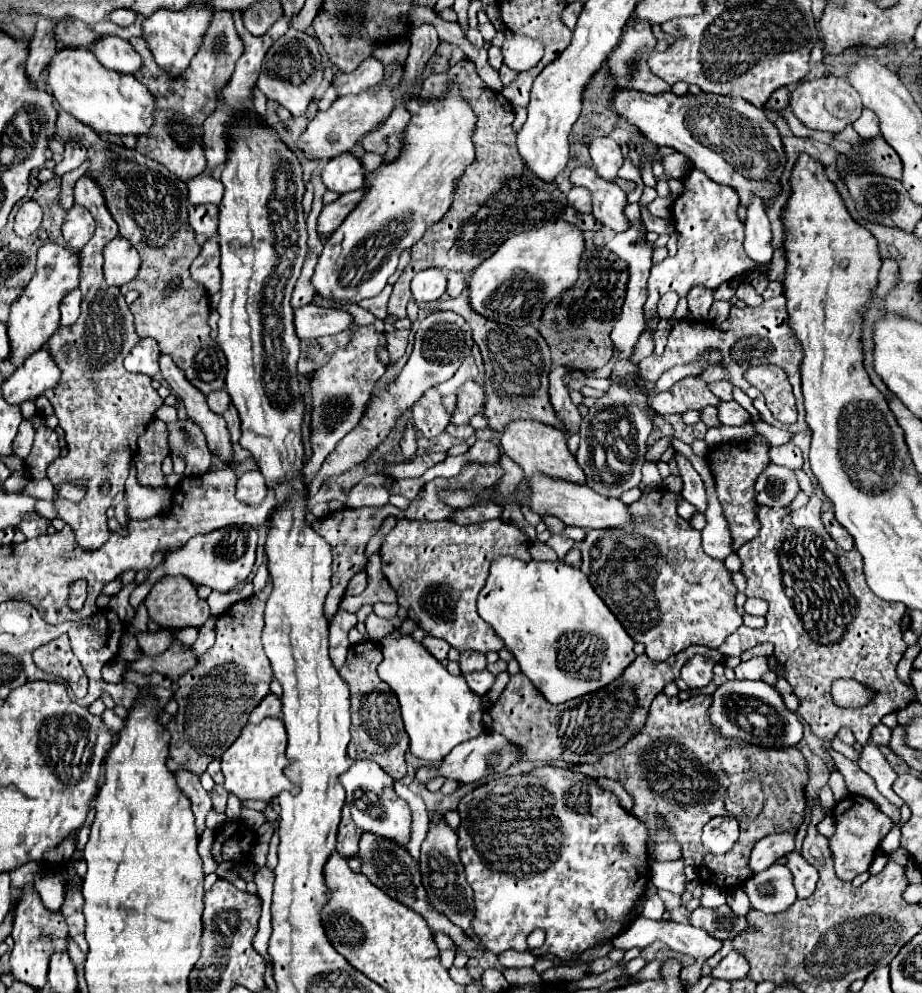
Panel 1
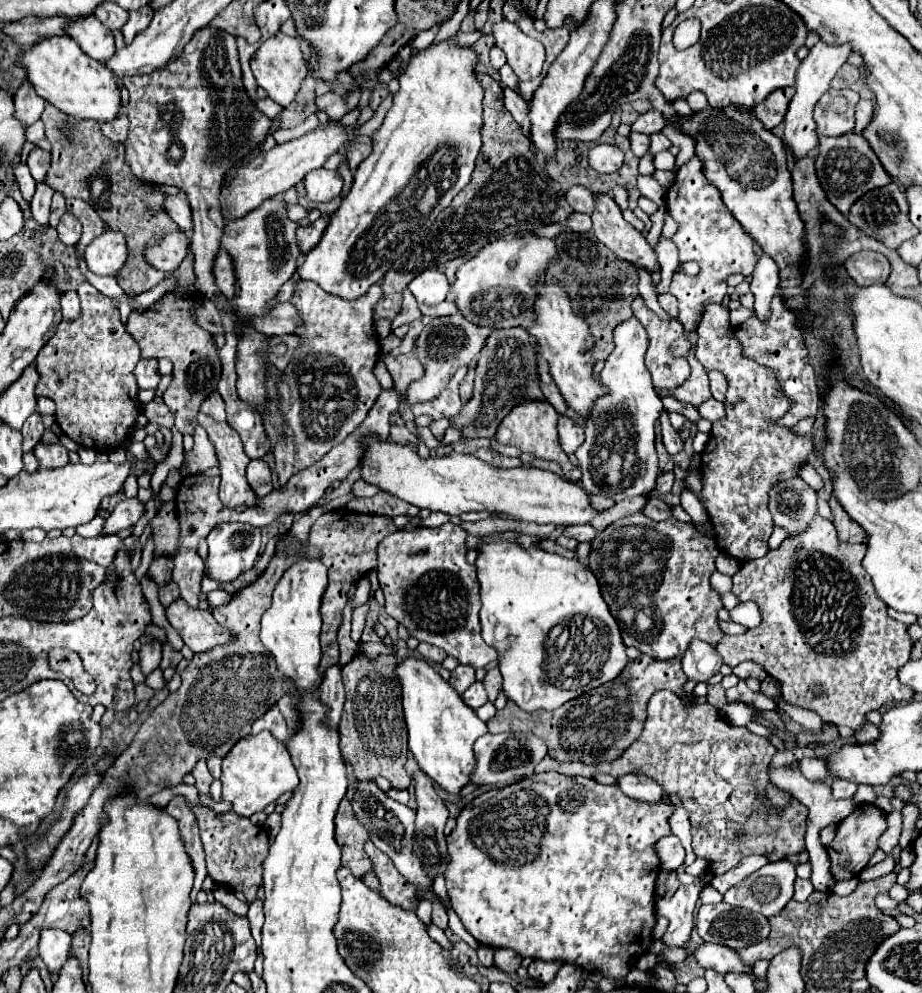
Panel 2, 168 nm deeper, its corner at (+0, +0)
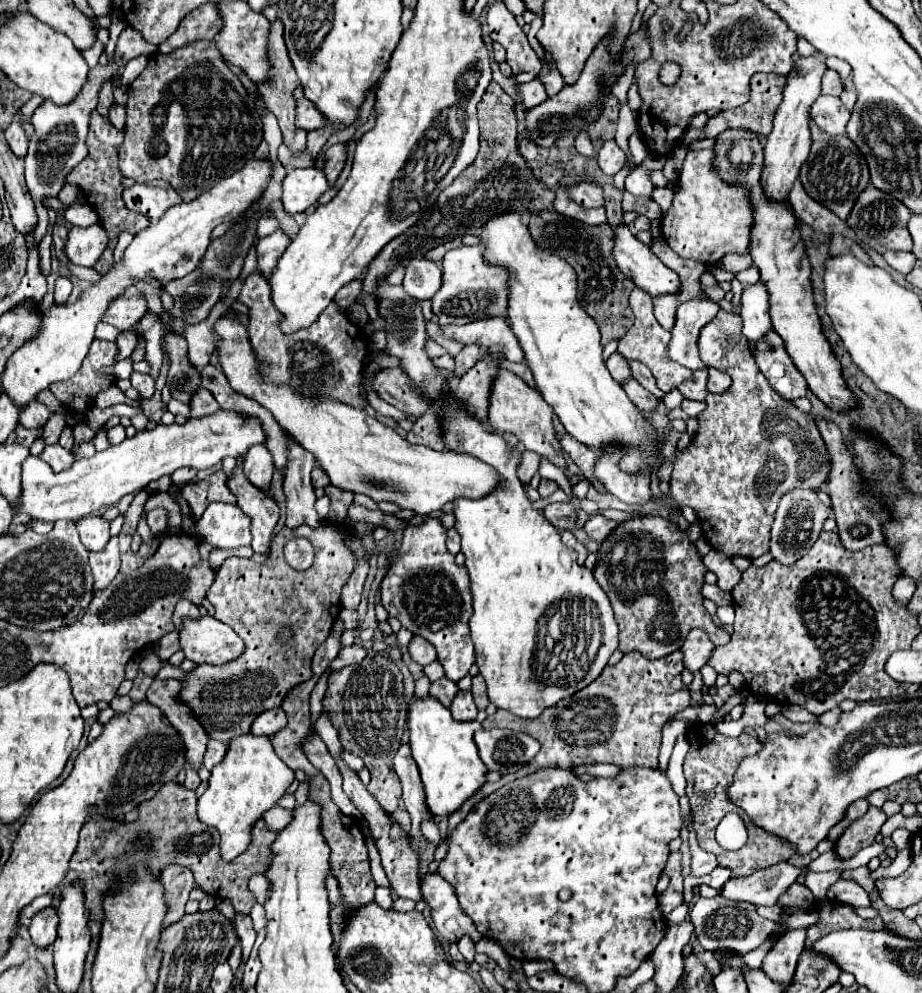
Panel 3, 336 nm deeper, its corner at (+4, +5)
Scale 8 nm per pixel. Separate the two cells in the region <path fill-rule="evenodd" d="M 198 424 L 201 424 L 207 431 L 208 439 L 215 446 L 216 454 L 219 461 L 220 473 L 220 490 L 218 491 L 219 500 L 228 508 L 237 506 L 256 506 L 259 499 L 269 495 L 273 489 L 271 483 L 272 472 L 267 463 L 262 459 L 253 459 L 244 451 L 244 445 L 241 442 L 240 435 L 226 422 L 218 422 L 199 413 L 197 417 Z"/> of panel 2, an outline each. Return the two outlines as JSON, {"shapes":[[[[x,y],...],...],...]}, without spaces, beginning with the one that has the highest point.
{"shapes":[[[[199,413],[197,417],[198,424],[201,424],[205,431],[207,431],[208,439],[212,445],[215,446],[216,454],[219,461],[220,473],[220,490],[218,491],[219,500],[223,505],[228,508],[234,508],[237,506],[256,506],[258,505],[259,498],[253,492],[253,489],[249,486],[249,482],[246,479],[246,469],[251,461],[251,458],[247,456],[244,451],[244,445],[241,442],[240,435],[226,422],[218,422]]],[[[253,459],[248,464],[246,479],[257,498],[266,497],[271,491],[274,491],[271,477],[272,472],[269,465],[262,459]]]]}

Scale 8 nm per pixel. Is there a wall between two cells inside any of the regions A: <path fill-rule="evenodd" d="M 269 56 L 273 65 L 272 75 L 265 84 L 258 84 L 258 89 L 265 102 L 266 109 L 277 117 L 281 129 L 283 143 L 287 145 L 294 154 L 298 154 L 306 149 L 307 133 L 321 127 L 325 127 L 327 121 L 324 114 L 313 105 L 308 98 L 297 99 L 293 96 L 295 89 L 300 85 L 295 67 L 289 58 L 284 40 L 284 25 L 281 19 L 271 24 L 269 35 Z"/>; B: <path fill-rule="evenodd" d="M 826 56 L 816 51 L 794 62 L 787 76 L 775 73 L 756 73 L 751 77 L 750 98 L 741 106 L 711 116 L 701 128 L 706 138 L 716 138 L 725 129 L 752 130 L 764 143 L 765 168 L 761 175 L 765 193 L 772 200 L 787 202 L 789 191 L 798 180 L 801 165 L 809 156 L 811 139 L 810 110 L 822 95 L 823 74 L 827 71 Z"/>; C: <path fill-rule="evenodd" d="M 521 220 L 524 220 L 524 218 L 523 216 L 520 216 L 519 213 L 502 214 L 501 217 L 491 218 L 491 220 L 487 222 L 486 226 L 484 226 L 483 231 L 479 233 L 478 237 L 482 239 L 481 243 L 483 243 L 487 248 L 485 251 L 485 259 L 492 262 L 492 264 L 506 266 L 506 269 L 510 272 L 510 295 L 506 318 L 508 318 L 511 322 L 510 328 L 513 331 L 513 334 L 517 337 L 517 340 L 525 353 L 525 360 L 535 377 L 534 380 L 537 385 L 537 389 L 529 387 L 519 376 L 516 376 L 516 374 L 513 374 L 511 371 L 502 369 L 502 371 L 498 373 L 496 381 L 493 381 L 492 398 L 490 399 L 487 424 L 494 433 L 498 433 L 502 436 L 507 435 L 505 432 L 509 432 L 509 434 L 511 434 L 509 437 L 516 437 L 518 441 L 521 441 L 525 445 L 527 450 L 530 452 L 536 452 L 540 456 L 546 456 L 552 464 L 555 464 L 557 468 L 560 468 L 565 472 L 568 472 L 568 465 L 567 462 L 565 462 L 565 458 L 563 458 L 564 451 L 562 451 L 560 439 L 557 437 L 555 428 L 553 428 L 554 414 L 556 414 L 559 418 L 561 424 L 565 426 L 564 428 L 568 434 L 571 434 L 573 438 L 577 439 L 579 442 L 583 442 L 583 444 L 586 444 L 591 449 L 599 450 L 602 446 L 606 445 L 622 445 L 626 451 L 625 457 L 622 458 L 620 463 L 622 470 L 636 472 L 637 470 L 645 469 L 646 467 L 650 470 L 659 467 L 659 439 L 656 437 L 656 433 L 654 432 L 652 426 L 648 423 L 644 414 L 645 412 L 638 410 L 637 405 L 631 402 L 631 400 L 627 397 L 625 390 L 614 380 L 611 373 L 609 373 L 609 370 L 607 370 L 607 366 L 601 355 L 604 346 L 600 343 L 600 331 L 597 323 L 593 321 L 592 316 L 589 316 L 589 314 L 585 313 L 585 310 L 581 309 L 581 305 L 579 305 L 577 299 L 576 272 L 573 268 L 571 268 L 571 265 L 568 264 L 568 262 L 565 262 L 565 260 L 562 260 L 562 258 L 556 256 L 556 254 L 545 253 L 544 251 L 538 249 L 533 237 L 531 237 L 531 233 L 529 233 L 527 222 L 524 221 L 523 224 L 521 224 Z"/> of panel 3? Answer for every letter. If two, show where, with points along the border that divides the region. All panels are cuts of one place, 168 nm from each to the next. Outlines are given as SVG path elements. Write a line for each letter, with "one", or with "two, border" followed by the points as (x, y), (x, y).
A: two, border (298, 99), (296, 101), (295, 123), (307, 132)
B: two, border (787, 76), (782, 89), (781, 101), (773, 116), (771, 129), (763, 140)
C: two, border (538, 388), (544, 401), (554, 413)

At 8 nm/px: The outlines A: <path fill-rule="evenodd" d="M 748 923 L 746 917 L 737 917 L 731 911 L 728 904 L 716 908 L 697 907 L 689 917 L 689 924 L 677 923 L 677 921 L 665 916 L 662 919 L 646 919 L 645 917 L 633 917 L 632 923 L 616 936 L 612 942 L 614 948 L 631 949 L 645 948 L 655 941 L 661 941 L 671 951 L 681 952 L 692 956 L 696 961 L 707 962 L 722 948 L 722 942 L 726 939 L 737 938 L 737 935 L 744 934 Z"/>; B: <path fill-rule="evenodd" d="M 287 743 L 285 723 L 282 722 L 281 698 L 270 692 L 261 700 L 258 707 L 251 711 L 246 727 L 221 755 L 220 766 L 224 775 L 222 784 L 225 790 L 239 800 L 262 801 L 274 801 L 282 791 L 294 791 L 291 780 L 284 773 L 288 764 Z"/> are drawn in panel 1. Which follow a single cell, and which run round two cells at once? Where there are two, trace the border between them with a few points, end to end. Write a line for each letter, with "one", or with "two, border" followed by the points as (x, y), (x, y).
A: two, border (689, 924), (705, 930), (713, 937), (722, 941)
B: two, border (281, 716), (276, 715), (274, 717), (269, 715), (258, 722), (249, 722)

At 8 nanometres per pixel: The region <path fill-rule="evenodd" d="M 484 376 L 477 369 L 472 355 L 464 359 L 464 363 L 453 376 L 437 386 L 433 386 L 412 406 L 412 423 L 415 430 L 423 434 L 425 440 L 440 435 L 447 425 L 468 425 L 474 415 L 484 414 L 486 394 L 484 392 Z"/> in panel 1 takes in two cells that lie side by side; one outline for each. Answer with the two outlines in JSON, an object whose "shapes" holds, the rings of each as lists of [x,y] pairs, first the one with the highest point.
{"shapes":[[[[472,355],[464,359],[464,363],[453,376],[437,386],[433,386],[412,406],[412,423],[415,430],[423,434],[425,440],[440,435],[450,424],[458,403],[458,391],[463,384],[473,380],[484,386],[484,376],[477,369]]],[[[469,380],[459,388],[458,403],[450,423],[468,425],[474,415],[484,414],[485,403],[484,388],[473,380]]]]}

